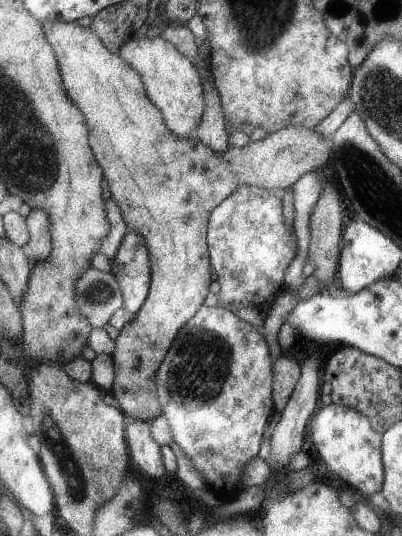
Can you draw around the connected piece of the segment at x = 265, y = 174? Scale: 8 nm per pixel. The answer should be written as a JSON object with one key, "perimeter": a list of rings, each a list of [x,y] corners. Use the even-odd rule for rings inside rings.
{"perimeter":[[[44,20],[43,26],[46,30],[46,35],[49,36],[49,42],[53,46],[54,51],[58,51],[58,63],[62,63],[62,83],[66,83],[65,91],[70,91],[70,99],[74,103],[78,103],[78,107],[82,107],[82,113],[86,115],[85,123],[89,128],[89,144],[93,148],[93,154],[97,162],[105,169],[106,179],[110,182],[111,197],[115,199],[117,206],[120,206],[125,222],[129,225],[130,230],[136,230],[143,235],[147,248],[150,251],[150,263],[152,271],[152,283],[149,291],[149,297],[146,302],[137,311],[136,315],[119,331],[118,337],[115,339],[115,348],[111,353],[113,366],[115,369],[115,378],[110,393],[116,397],[118,407],[130,415],[132,419],[152,421],[161,413],[162,407],[158,397],[158,379],[157,375],[165,361],[173,343],[180,335],[181,330],[189,323],[189,319],[194,317],[194,314],[201,309],[206,295],[208,295],[208,285],[212,283],[212,268],[211,261],[208,259],[208,246],[206,245],[206,238],[208,237],[209,218],[213,211],[229,197],[234,194],[242,186],[254,186],[265,189],[266,191],[275,192],[277,189],[290,189],[302,175],[310,173],[322,166],[329,165],[328,161],[333,153],[333,146],[330,138],[323,138],[317,131],[302,126],[288,126],[274,133],[267,134],[266,138],[260,141],[250,142],[244,147],[237,147],[229,145],[226,151],[217,154],[210,146],[202,143],[195,138],[180,138],[166,128],[162,113],[152,101],[146,96],[144,84],[138,71],[130,66],[128,62],[121,56],[120,52],[110,51],[106,47],[101,37],[89,26],[82,26],[75,21],[59,22],[54,20]]]}

